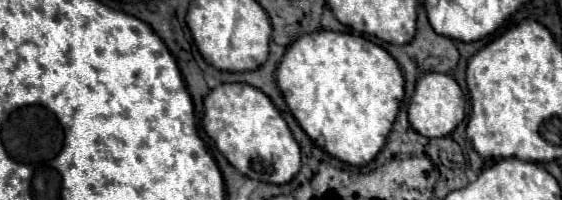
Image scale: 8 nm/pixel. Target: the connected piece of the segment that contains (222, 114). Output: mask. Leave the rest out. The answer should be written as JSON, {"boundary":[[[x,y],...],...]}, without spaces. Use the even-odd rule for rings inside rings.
{"boundary":[[[221,84],[205,96],[203,128],[221,154],[245,176],[271,184],[289,182],[301,168],[301,150],[267,94],[249,84]]]}

